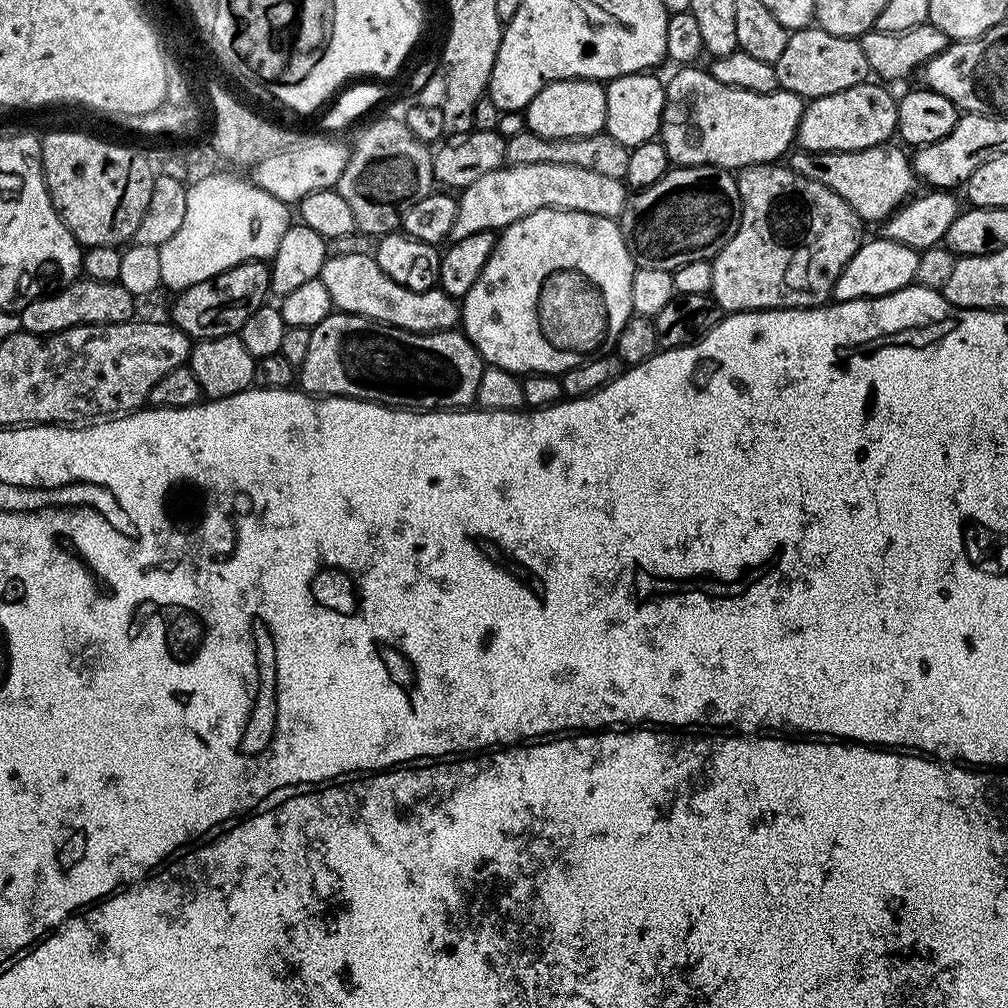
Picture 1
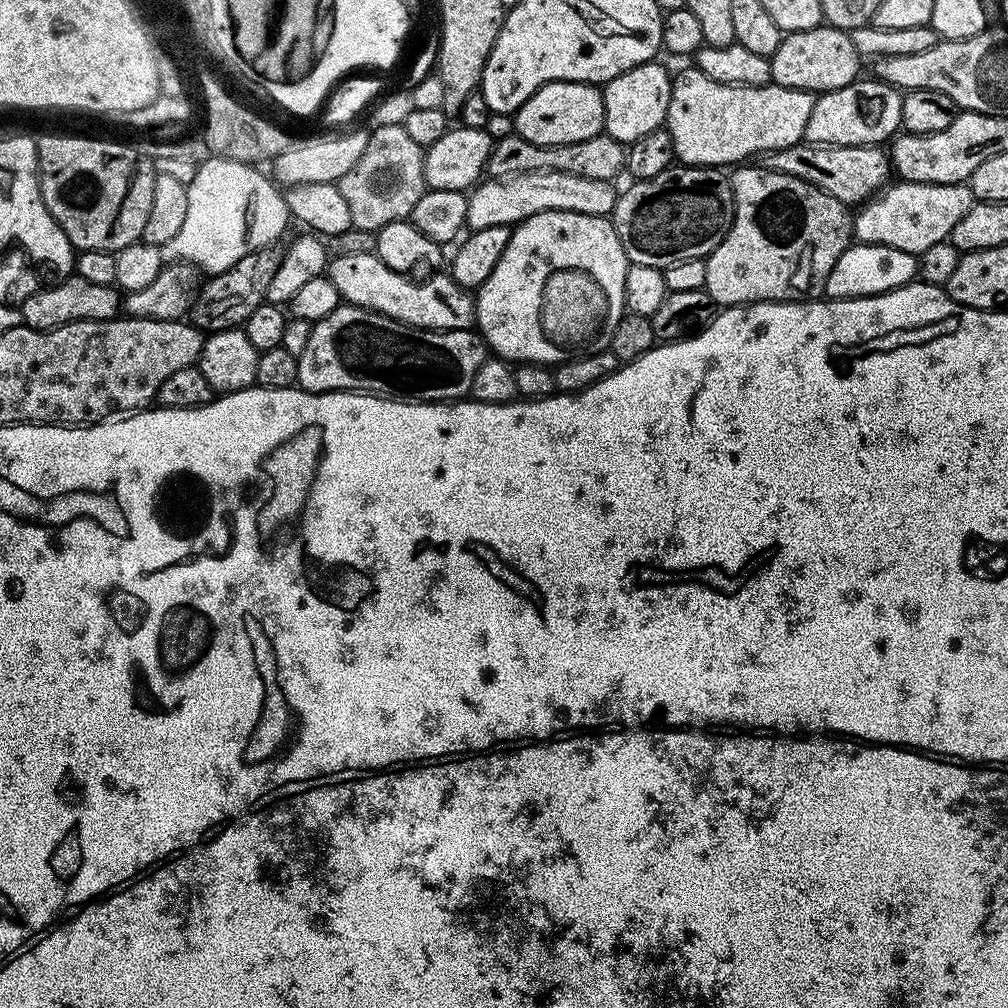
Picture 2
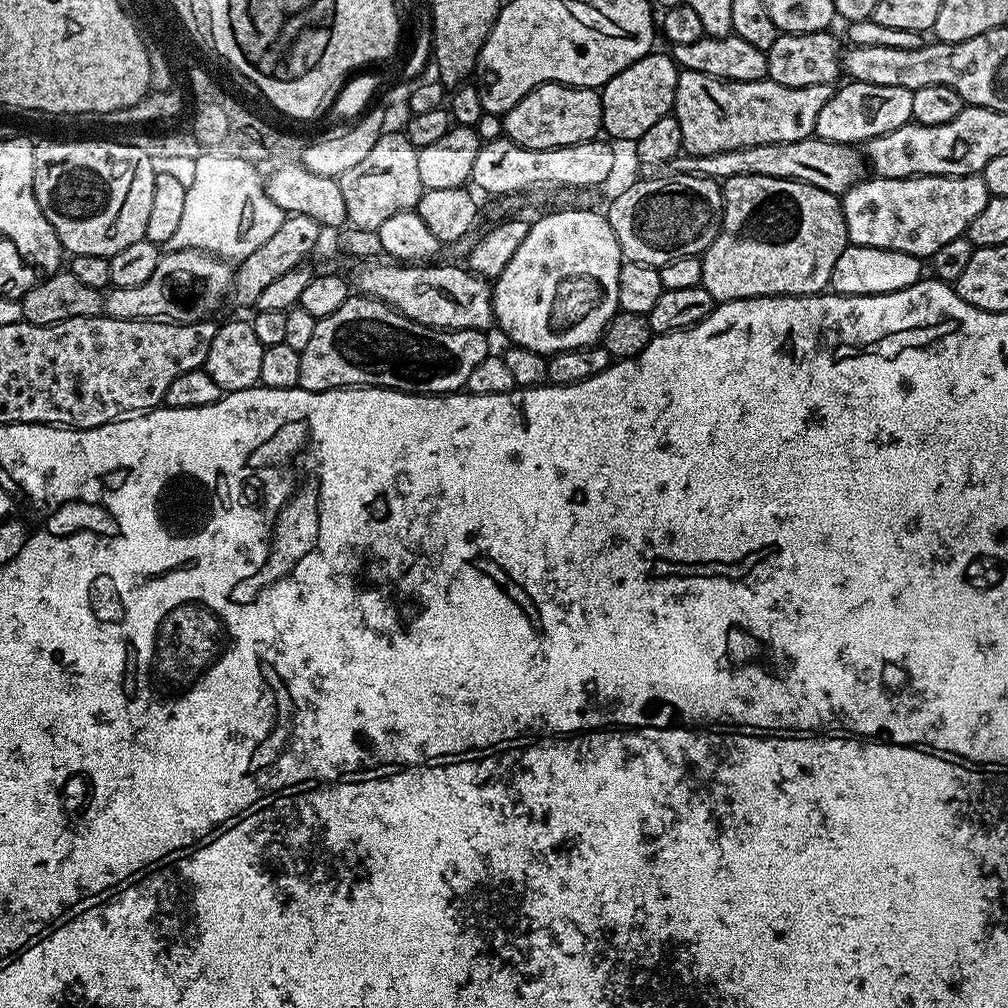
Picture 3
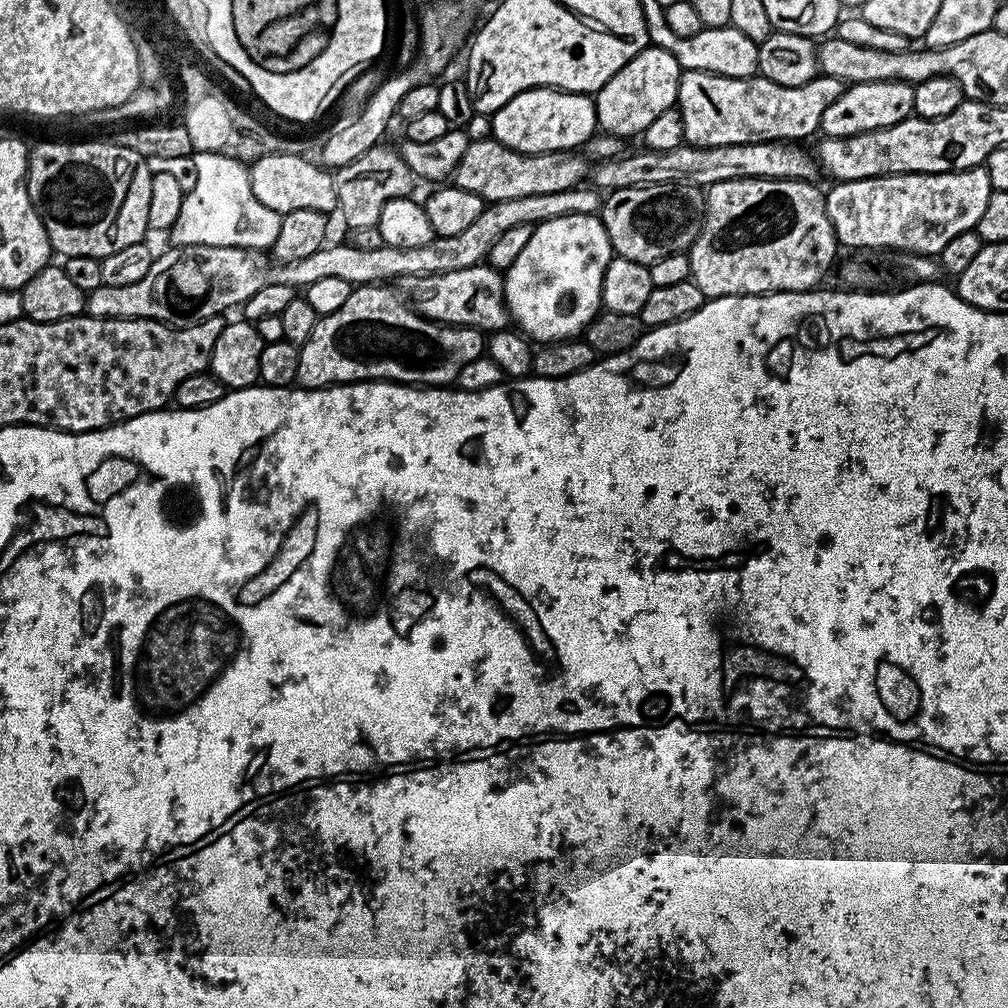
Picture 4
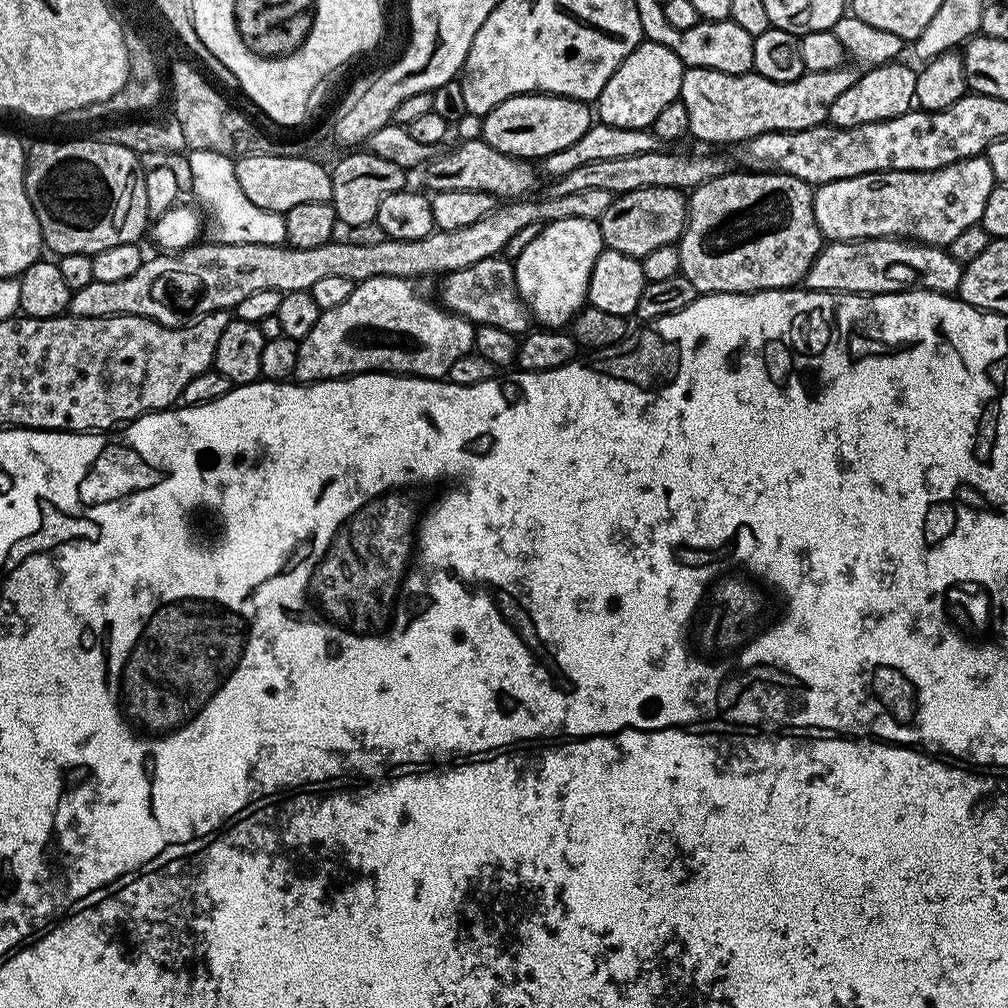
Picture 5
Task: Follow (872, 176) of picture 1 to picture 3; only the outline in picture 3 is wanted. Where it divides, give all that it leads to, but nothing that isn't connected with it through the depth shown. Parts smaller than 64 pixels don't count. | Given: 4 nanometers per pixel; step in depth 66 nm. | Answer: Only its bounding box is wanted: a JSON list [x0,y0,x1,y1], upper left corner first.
[666,134,866,197]

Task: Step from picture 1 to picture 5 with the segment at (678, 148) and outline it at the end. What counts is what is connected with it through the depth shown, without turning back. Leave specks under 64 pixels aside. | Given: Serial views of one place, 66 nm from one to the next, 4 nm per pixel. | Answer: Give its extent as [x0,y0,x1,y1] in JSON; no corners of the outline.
[679,66,857,146]

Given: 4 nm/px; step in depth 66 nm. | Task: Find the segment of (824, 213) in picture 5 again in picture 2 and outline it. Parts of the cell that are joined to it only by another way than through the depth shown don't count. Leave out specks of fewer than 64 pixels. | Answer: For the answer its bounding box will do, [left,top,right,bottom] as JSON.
[854,182,973,254]

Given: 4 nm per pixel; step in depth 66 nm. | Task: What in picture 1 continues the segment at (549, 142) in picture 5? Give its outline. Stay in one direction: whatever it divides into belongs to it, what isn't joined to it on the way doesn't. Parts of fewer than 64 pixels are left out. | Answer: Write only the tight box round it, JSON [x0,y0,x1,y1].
[523,80,606,140]

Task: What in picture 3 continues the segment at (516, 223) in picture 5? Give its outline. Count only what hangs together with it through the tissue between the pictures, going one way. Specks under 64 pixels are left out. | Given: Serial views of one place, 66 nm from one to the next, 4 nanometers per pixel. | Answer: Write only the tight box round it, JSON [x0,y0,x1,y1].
[102,248,234,324]

